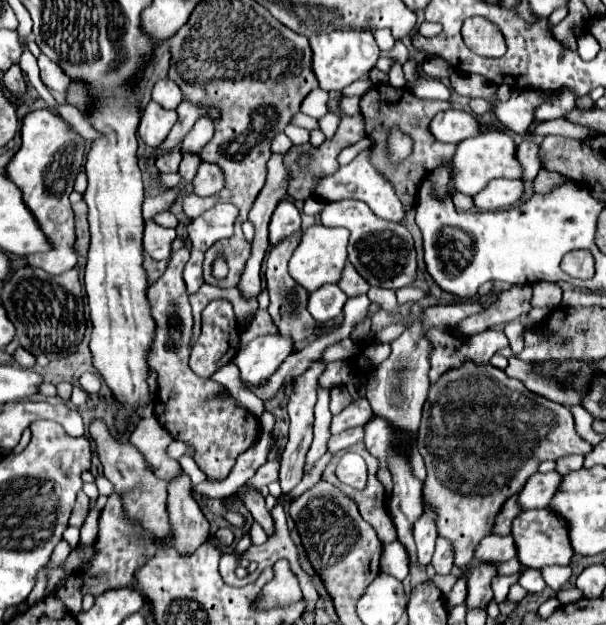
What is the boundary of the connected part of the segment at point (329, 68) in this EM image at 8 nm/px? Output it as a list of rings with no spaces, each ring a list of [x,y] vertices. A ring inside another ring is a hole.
[[[336,30],[330,34],[316,34],[310,38],[310,46],[314,52],[314,60],[312,60],[312,68],[316,78],[320,80],[320,88],[326,92],[332,90],[342,90],[348,84],[352,84],[354,80],[360,80],[364,76],[368,76],[368,72],[374,68],[378,56],[380,56],[380,48],[372,36],[372,32],[356,32],[356,30]]]

